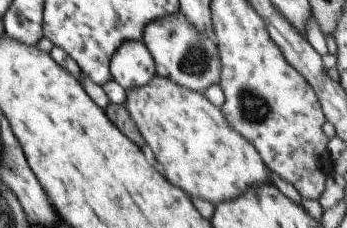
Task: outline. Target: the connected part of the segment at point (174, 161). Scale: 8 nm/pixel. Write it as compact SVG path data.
M152 75L151 79L142 86L125 88L125 101L123 102L123 105L128 111L132 122L136 125L138 132L141 134L142 140L148 145L150 152L154 154L154 160L162 166L162 174L164 174L164 178L166 178L172 186L176 186L176 188L184 190L188 196L202 198L202 200L207 200L215 205L217 202L232 200L237 196L240 196L248 187L251 187L252 185L259 185L260 183L268 183L269 185L272 184L268 181L268 174L266 174L267 168L264 166L264 163L262 162L258 152L256 152L256 149L239 132L236 132L236 129L232 128L231 124L228 124L228 121L224 118L223 112L220 108L212 105L212 103L204 97L203 93L174 84L171 80L168 80L168 78L164 78L163 76Z

